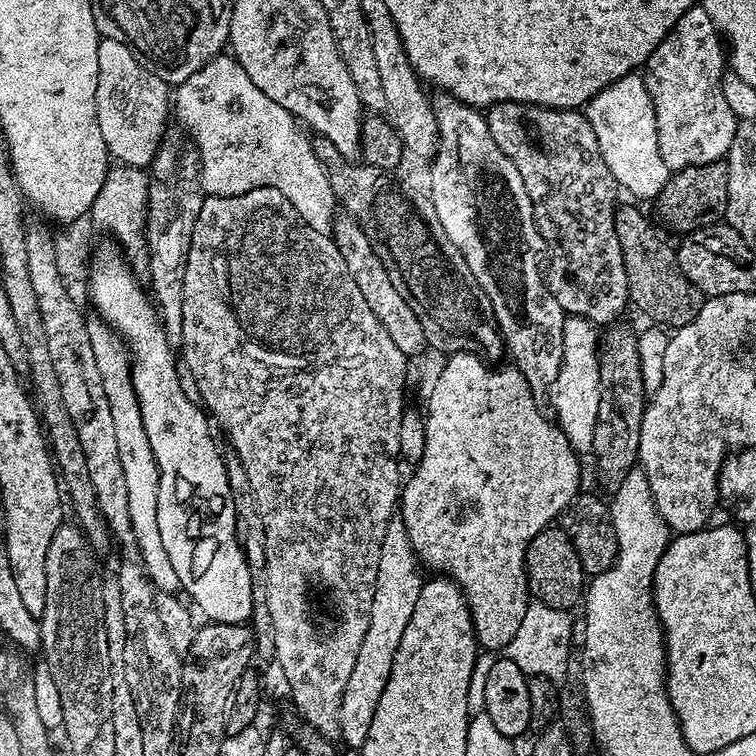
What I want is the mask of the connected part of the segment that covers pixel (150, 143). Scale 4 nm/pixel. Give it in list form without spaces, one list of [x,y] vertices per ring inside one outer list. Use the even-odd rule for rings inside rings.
[[[101,39],[98,46],[98,94],[96,95],[98,126],[102,126],[102,142],[106,142],[109,157],[121,165],[137,170],[147,169],[160,143],[164,141],[170,120],[170,88],[146,66],[142,66],[135,52],[128,45],[113,40]]]

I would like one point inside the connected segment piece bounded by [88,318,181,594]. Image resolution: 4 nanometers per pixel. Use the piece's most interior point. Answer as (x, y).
(141, 473)

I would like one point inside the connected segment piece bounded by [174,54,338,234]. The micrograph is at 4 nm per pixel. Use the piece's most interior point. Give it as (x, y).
(245, 141)

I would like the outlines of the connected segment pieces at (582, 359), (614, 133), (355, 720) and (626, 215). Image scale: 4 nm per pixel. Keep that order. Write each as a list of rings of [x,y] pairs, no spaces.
[[[568,316],[564,321],[562,334],[562,362],[560,372],[554,378],[556,397],[552,404],[556,407],[555,419],[566,434],[576,455],[584,458],[589,455],[589,441],[592,438],[594,422],[598,418],[600,401],[600,354],[598,351],[598,328],[581,316]]]
[[[643,75],[623,76],[610,86],[603,88],[593,100],[588,101],[586,115],[590,126],[594,126],[594,138],[598,138],[598,150],[602,150],[602,158],[606,162],[606,166],[610,166],[610,174],[614,174],[617,185],[623,191],[625,188],[630,195],[637,196],[637,198],[632,197],[637,201],[655,201],[662,186],[666,186],[670,169],[662,160],[662,154],[658,148],[658,122],[654,114],[654,102],[646,90]]]
[[[398,516],[387,524],[386,535],[382,540],[382,553],[378,560],[377,581],[375,582],[374,603],[371,606],[370,626],[367,627],[366,638],[359,647],[358,658],[354,670],[343,691],[342,706],[339,707],[340,737],[352,750],[358,750],[364,744],[364,738],[369,730],[378,699],[389,680],[393,666],[393,654],[397,652],[398,644],[405,633],[406,623],[414,612],[418,594],[424,583],[420,577],[418,561],[410,546],[405,524]]]
[[[621,203],[616,210],[614,230],[618,234],[618,246],[622,246],[622,262],[626,266],[628,299],[640,312],[645,312],[652,320],[660,324],[679,326],[689,324],[698,314],[706,299],[703,292],[682,274],[678,266],[676,248],[668,245],[656,233],[657,225],[647,220],[635,203]]]

